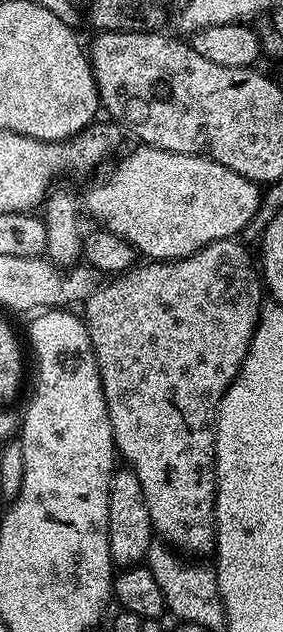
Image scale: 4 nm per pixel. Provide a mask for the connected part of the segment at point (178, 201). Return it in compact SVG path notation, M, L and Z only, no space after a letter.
M138 146L131 156L126 156L110 173L106 180L94 184L86 192L84 208L101 227L112 234L124 238L134 247L139 257L150 262L159 260L179 260L199 252L206 244L217 240L237 237L254 220L258 207L262 204L263 189L253 180L220 166L220 162L206 156L193 156L179 152L165 152L159 148Z

